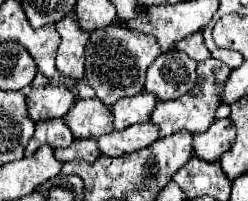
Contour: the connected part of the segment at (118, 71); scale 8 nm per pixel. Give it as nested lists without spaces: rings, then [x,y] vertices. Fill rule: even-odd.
[[[108,25],[96,29],[90,33],[86,43],[86,79],[96,91],[96,97],[110,107],[120,97],[132,97],[144,89],[146,69],[160,53],[162,51],[156,39],[146,33],[130,31],[124,25]]]

